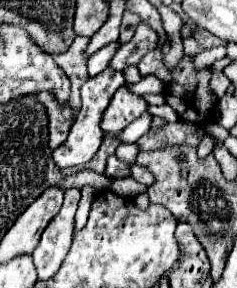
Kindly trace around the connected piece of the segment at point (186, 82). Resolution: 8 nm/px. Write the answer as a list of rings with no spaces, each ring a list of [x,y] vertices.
[[[150,51],[148,55],[144,55],[144,59],[138,63],[140,75],[152,73],[156,77],[160,77],[166,83],[166,103],[174,107],[174,111],[178,113],[180,119],[190,121],[190,123],[204,123],[210,119],[214,107],[216,107],[216,97],[210,95],[208,89],[208,81],[210,81],[210,67],[204,71],[196,71],[192,65],[192,57],[182,57],[182,61],[178,63],[178,67],[174,71],[166,69],[166,65],[162,63],[162,51]]]

